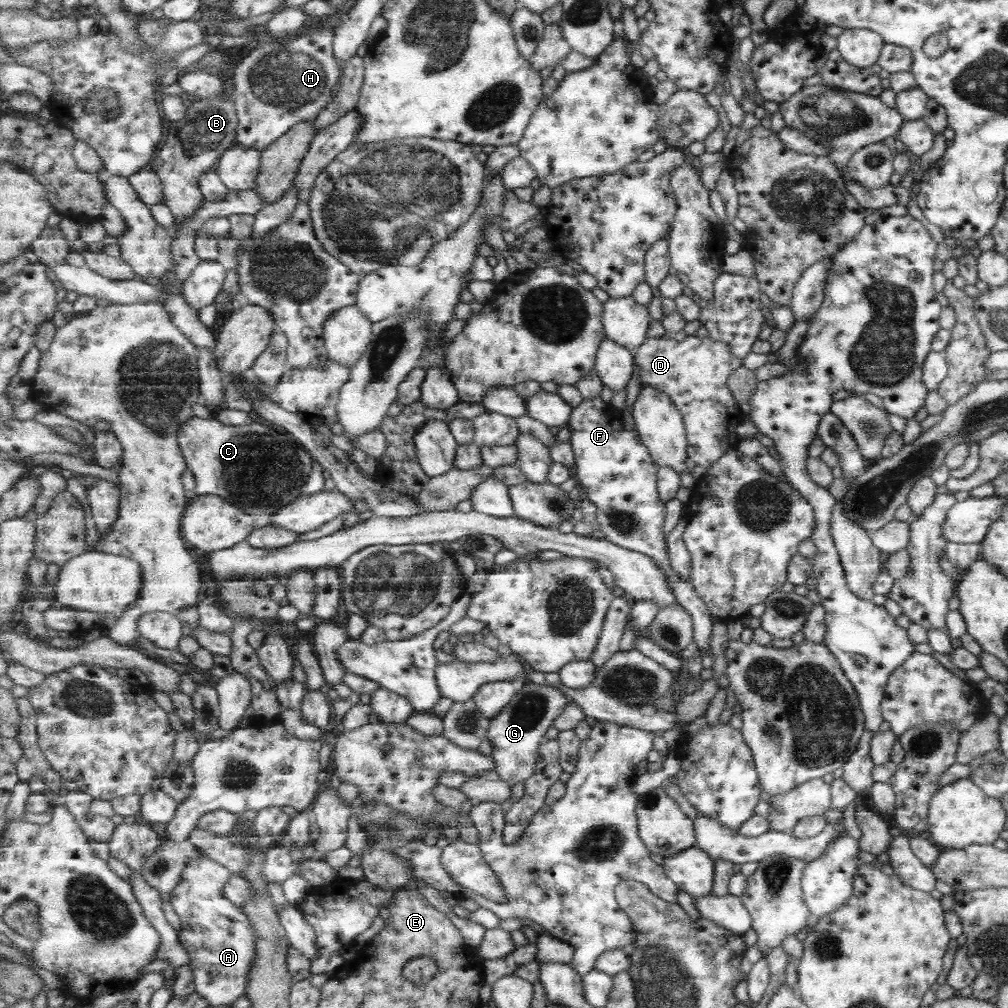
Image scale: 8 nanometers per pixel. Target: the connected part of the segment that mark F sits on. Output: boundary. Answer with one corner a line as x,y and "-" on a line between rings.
600,397
584,399
573,410
568,425
572,430
570,442
574,446
577,487
596,505
598,511
594,517
600,525
600,531
611,542
654,558
666,570
678,604
692,616
694,640
697,648
702,651
701,656
710,655
713,658
710,652
715,616
696,593
694,585
683,580
672,567
668,554
666,535
663,534
667,510
658,489
659,466
653,462
649,450
640,441
639,434
625,430
621,411
610,403
603,402

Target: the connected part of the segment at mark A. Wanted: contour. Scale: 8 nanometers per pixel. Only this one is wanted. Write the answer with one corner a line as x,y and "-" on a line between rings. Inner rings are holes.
197,858
187,864
181,884
168,901
181,920
178,934
181,945
191,957
195,990
209,1005
232,1007
239,998
247,997
250,970
256,957
257,931
241,906
227,899
226,888
233,874
211,858

